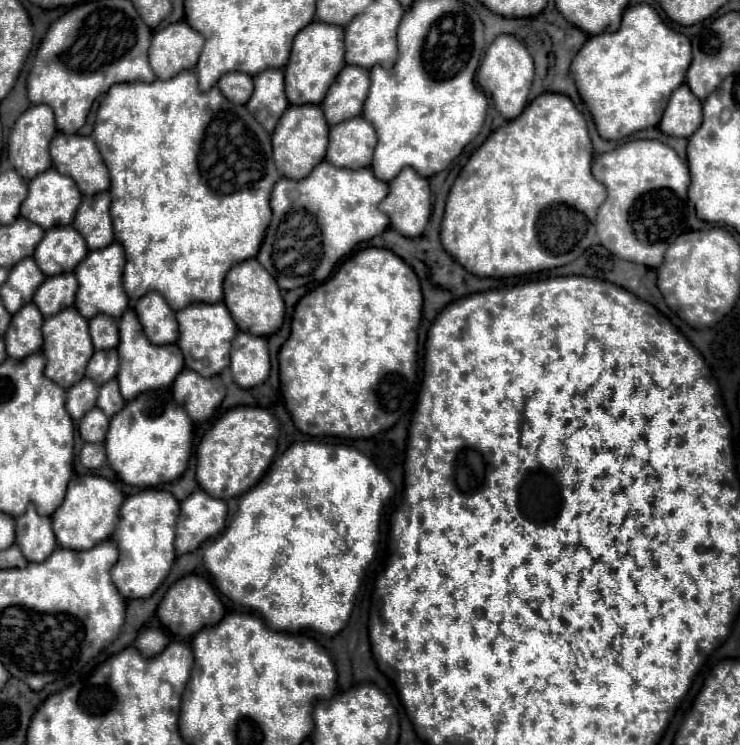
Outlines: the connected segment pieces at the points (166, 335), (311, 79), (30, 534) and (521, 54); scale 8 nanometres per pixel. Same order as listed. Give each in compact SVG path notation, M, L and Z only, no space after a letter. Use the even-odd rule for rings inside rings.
M158 292L142 296L136 304L142 328L152 344L172 344L178 340L178 322L174 320L174 310Z
M310 22L302 28L292 44L290 60L284 66L284 80L286 80L286 96L290 104L320 104L326 96L328 86L332 84L334 76L344 66L344 28L326 24L326 22Z
M30 504L22 516L16 518L16 544L28 562L42 562L56 548L52 520L40 516Z
M502 34L486 50L484 60L480 62L476 80L478 80L480 88L488 96L492 96L496 110L506 120L512 120L512 118L516 118L524 110L524 106L528 102L528 92L530 92L530 86L532 86L532 76L534 76L534 64L532 64L532 56L526 50L526 46L522 42L518 42L514 36Z

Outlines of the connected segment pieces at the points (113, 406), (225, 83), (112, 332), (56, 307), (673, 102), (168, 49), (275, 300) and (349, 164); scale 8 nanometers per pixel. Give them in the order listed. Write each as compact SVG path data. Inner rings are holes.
M112 378L112 380L108 380L106 384L100 386L100 396L98 396L96 406L102 408L102 412L106 412L108 418L114 416L116 412L120 412L124 404L126 402L124 402L124 398L122 398L122 394L118 390L118 380L116 378Z
M228 72L218 80L222 94L234 104L246 104L252 94L252 78L244 72Z
M94 316L90 320L90 336L96 350L110 350L118 346L118 324L112 316Z
M72 272L48 276L42 288L38 288L38 292L34 294L34 304L40 308L44 316L52 316L62 308L68 308L74 304L76 288L78 288L78 282Z
M686 84L676 88L660 120L660 130L668 136L692 136L702 124L702 102Z
M184 20L174 22L154 32L148 48L150 68L160 80L168 80L182 70L194 70L202 46L204 38L198 36L198 32L194 32Z
M256 258L244 260L242 264L230 268L224 280L224 304L242 332L250 332L256 336L270 336L284 322L284 300L280 288Z
M356 116L330 128L326 160L344 168L368 168L372 162L374 144L374 126L366 118Z

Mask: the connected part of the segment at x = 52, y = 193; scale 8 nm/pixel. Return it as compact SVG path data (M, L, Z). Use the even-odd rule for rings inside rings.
M50 168L30 180L28 198L22 202L20 216L30 220L32 224L38 224L44 230L54 228L54 226L68 226L74 220L80 200L82 200L82 194L78 190L78 186L74 184L74 180L70 180L68 176L62 176L58 170Z

